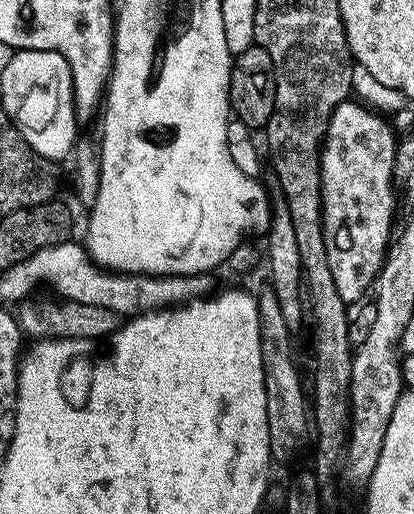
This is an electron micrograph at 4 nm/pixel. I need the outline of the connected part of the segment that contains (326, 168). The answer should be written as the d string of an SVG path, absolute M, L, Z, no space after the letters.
M346 100L334 111L334 115L330 119L328 130L326 131L326 135L324 136L324 146L320 148L320 194L322 195L322 211L324 212L324 238L326 239L326 259L330 259L330 271L332 272L332 274L334 274L334 287L338 287L338 295L342 297L345 303L353 303L352 301L356 301L355 303L360 303L365 300L364 292L366 292L367 289L369 292L369 290L371 290L373 286L375 286L380 275L380 268L384 265L384 259L388 255L390 242L393 240L394 237L394 229L392 233L392 216L395 215L396 209L398 210L398 202L396 199L396 194L392 192L392 172L394 171L394 159L396 158L396 146L398 144L398 137L397 134L392 134L391 127L388 126L387 123L383 120L387 121L383 116L381 116L379 112L373 111L371 108L369 108L369 106L361 103L359 100Z

